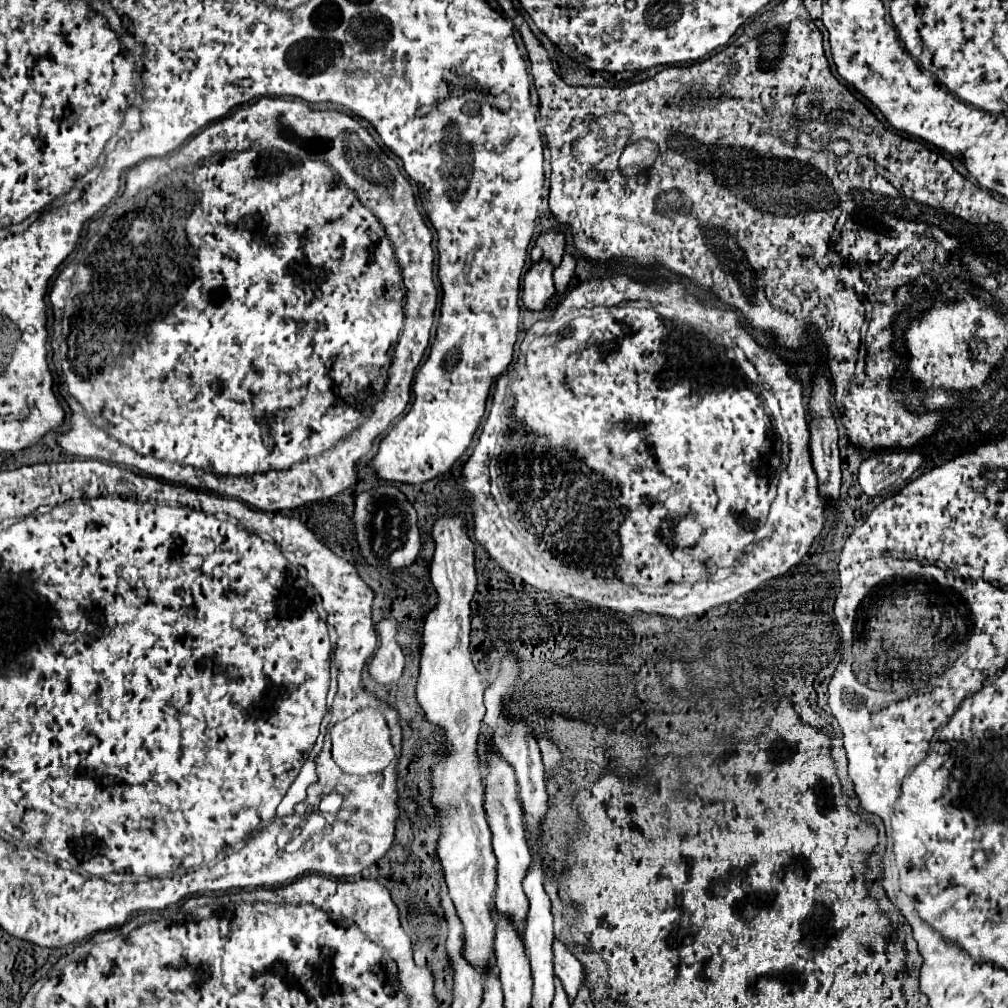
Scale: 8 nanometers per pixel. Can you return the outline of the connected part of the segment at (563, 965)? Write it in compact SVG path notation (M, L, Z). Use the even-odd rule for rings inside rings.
M554 939L554 973L560 977L564 991L568 993L570 1001L576 997L580 981L582 981L582 963L566 949L566 945Z

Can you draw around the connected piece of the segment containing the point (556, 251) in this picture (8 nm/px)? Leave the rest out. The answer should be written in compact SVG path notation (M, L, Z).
M546 231L536 239L536 245L530 253L532 257L532 265L538 261L550 261L552 267L558 267L564 255L564 235L562 233L552 233Z

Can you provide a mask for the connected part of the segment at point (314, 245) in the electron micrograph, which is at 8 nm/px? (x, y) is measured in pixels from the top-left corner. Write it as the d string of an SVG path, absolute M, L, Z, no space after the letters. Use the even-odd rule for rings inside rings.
M262 97L262 99L258 99L256 103L250 103L250 105L246 105L246 107L242 107L242 109L238 109L238 111L234 111L230 117L224 117L224 119L218 119L218 121L214 121L212 125L208 125L208 127L204 127L200 133L196 133L176 155L170 155L170 157L156 157L156 159L146 159L146 161L142 161L142 163L138 163L138 165L134 165L132 169L128 169L128 173L126 173L126 191L124 191L124 195L122 197L118 197L116 201L112 201L108 207L106 207L106 211L96 219L98 223L96 223L96 231L94 231L94 235L88 235L88 239L84 239L84 243L78 247L78 253L76 253L76 269L70 269L70 277L66 277L66 281L62 281L62 277L58 277L56 281L54 281L54 287L52 287L52 307L56 309L56 313L60 313L60 319L58 319L58 323L60 323L60 331L56 331L54 333L54 343L52 343L52 349L54 349L54 357L58 359L58 363L60 363L60 367L62 367L62 371L64 371L64 379L66 379L66 385L68 385L68 391L70 391L70 396L60 385L60 393L62 397L66 399L66 403L68 403L68 407L70 407L70 411L72 411L72 417L70 417L70 429L66 431L66 433L62 433L62 435L58 435L58 445L64 449L64 451L68 451L68 453L72 453L72 455L78 455L78 457L84 457L84 459L98 459L98 461L108 461L108 463L116 463L116 465L126 465L126 467L134 467L134 469L138 469L140 473L150 473L152 477L160 477L160 479L166 479L166 481L172 481L172 483L182 483L182 485L190 485L190 487L194 487L194 489L202 489L202 491L212 491L212 493L216 493L216 495L226 495L226 497L234 497L234 499L240 499L240 501L244 501L244 503L248 503L248 505L252 505L252 507L256 507L256 509L260 509L260 511L276 511L276 509L294 509L294 507L298 507L298 505L304 505L304 503L310 503L310 501L318 501L318 499L326 499L326 497L332 497L332 495L336 495L336 493L340 493L340 491L344 491L344 489L348 489L350 485L354 485L356 483L356 479L358 479L358 461L362 459L362 457L366 457L370 451L372 451L372 445L374 445L374 439L378 439L380 435L384 435L386 431L388 431L388 427L392 425L392 421L396 419L396 417L400 417L402 413L404 413L404 409L406 409L406 405L408 405L408 401L410 401L410 389L412 389L412 381L414 381L414 375L416 375L416 369L418 369L418 365L420 365L420 359L422 359L422 355L424 355L424 351L426 351L426 347L428 347L428 339L430 339L430 327L432 327L432 321L434 321L434 309L436 309L436 295L438 295L438 291L436 291L436 285L434 285L434 281L432 281L432 275L434 275L434 251L432 251L432 231L426 227L426 223L424 223L424 219L422 219L422 215L420 215L420 211L416 209L416 199L414 199L414 191L412 191L412 185L408 183L408 179L400 173L400 169L398 169L398 165L396 165L396 161L390 157L390 155L386 155L384 153L384 149L374 141L374 137L368 133L368 129L366 127L362 127L362 123L354 117L354 115L348 115L348 113L344 113L344 111L334 111L334 109L310 109L304 101L300 101L300 99L292 99L292 97ZM180 167L186 167L186 169L182 169L182 171L178 171L174 177L168 177L166 181L156 181L158 177L162 177L162 175L168 175L168 173L172 173L174 169L180 169ZM250 213L260 213L260 221L252 227L252 225L248 225L248 223L242 223L242 217L246 217L246 215L250 215ZM384 389L384 397L374 405L374 411L372 411L372 395L374 395L374 401L378 399L378 395L380 395L380 391ZM222 475L254 475L254 477L222 477Z

